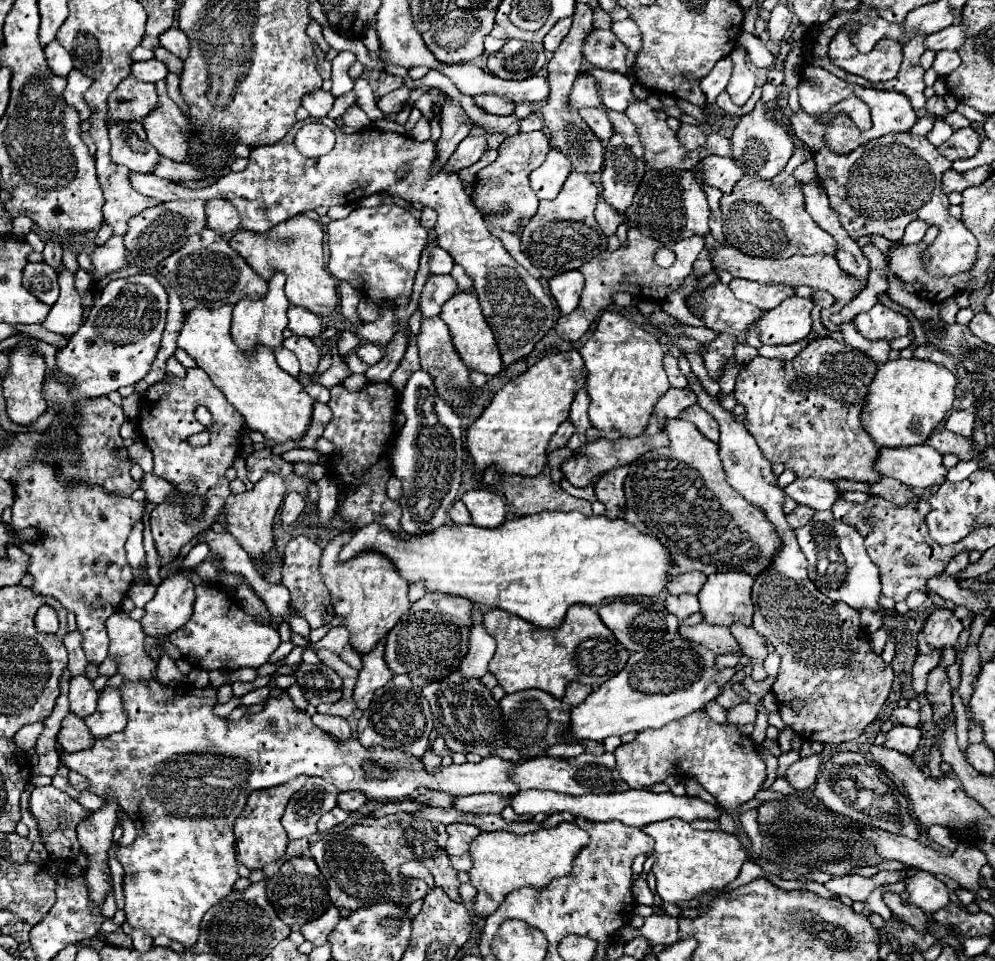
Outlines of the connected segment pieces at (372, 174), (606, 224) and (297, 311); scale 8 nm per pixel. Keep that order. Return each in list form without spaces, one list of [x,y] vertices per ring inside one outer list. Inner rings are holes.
[[[323,117],[321,123],[329,125],[335,135],[335,147],[317,159],[303,157],[293,139],[295,133],[309,121],[299,121],[283,139],[273,145],[253,147],[249,155],[249,165],[241,173],[229,173],[215,181],[213,185],[189,189],[173,181],[165,181],[157,175],[135,175],[131,173],[131,183],[135,191],[155,197],[159,201],[175,201],[175,199],[227,199],[241,217],[239,227],[245,231],[265,233],[277,223],[283,223],[299,213],[311,211],[315,207],[331,207],[331,205],[347,205],[355,199],[389,191],[409,203],[421,203],[433,207],[437,211],[437,245],[447,249],[449,255],[459,263],[465,273],[473,279],[473,289],[479,297],[483,315],[495,335],[497,347],[501,351],[503,365],[511,365],[523,357],[527,357],[537,341],[555,325],[555,305],[551,295],[543,289],[543,285],[531,277],[521,265],[517,265],[511,255],[505,251],[503,243],[491,235],[481,213],[473,205],[471,197],[465,193],[463,183],[457,173],[437,173],[431,177],[429,167],[435,161],[435,143],[425,141],[417,143],[407,135],[379,131],[367,127],[353,135],[343,135],[341,129],[329,119]],[[401,163],[409,165],[409,175],[405,179],[397,179],[395,171]]]
[[[599,199],[599,203],[597,203],[595,219],[607,237],[615,235],[617,227],[623,223],[623,215],[615,215],[615,211],[611,211],[611,207],[607,207],[607,203],[603,203],[603,199]]]
[[[289,307],[289,329],[295,335],[303,335],[303,337],[317,337],[323,331],[323,319],[319,319],[317,315],[305,311],[303,307]]]

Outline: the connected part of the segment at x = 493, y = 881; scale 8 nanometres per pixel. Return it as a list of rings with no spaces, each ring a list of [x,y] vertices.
[[[563,821],[555,827],[541,827],[539,831],[525,835],[511,831],[483,831],[469,847],[469,855],[473,861],[469,883],[477,889],[473,913],[481,919],[487,919],[491,913],[497,911],[497,907],[511,891],[519,887],[545,889],[553,879],[569,875],[573,859],[583,849],[583,845],[587,845],[587,833],[573,821]]]

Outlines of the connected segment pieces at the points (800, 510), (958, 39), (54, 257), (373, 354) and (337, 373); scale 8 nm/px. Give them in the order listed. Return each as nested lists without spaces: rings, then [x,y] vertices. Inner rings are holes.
[[[797,505],[797,507],[787,515],[787,523],[789,523],[793,529],[797,529],[797,527],[805,525],[811,517],[813,517],[813,509],[811,509],[811,507]]]
[[[951,25],[935,35],[929,35],[925,39],[925,49],[931,49],[931,51],[943,51],[943,49],[959,49],[963,45],[963,39],[965,39],[965,27],[963,25]]]
[[[47,241],[45,243],[45,251],[43,251],[43,257],[45,261],[55,269],[55,273],[59,275],[61,267],[63,267],[63,261],[61,261],[61,255],[63,255],[63,249],[61,249],[61,243],[53,243],[53,241]]]
[[[367,341],[367,343],[361,343],[361,345],[355,349],[355,353],[357,353],[359,359],[365,361],[367,365],[375,365],[375,363],[379,363],[381,357],[383,357],[383,347]]]
[[[333,353],[333,365],[323,373],[323,375],[319,375],[319,377],[315,377],[315,379],[309,379],[306,374],[301,373],[299,375],[299,381],[303,383],[303,385],[309,385],[309,383],[321,383],[321,385],[325,385],[325,387],[333,387],[333,385],[337,385],[337,383],[341,383],[345,377],[349,377],[351,375],[351,371],[349,371],[349,367],[343,363],[343,359],[339,357],[339,353]]]

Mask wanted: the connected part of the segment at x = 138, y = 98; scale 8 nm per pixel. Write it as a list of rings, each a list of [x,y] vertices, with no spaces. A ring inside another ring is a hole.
[[[129,75],[109,97],[107,123],[141,123],[157,105],[159,95],[155,83],[141,83]]]

